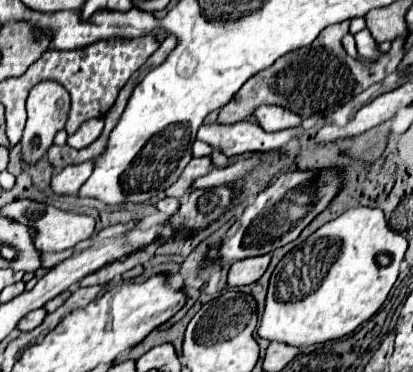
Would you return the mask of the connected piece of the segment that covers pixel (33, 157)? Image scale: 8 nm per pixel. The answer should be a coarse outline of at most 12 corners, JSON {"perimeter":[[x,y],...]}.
{"perimeter":[[54,79],[30,89],[22,157],[36,163],[64,129],[70,95]]}

